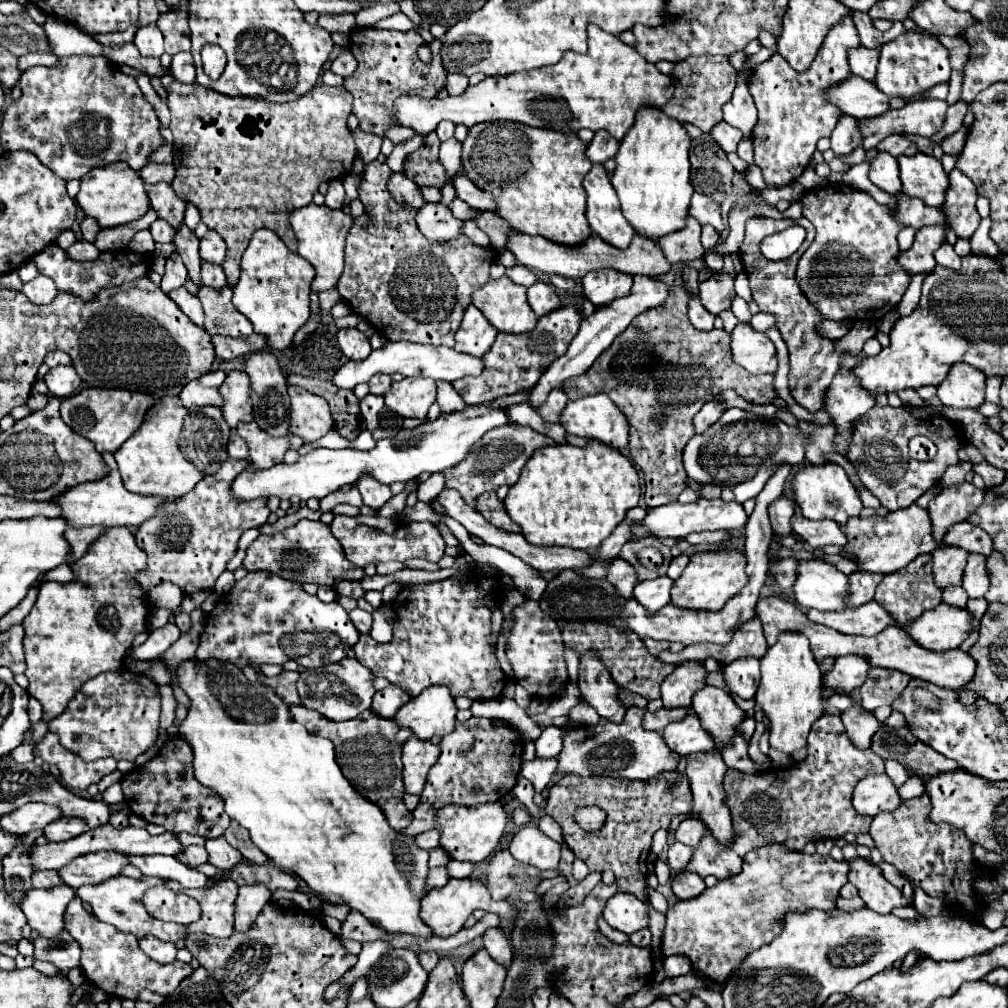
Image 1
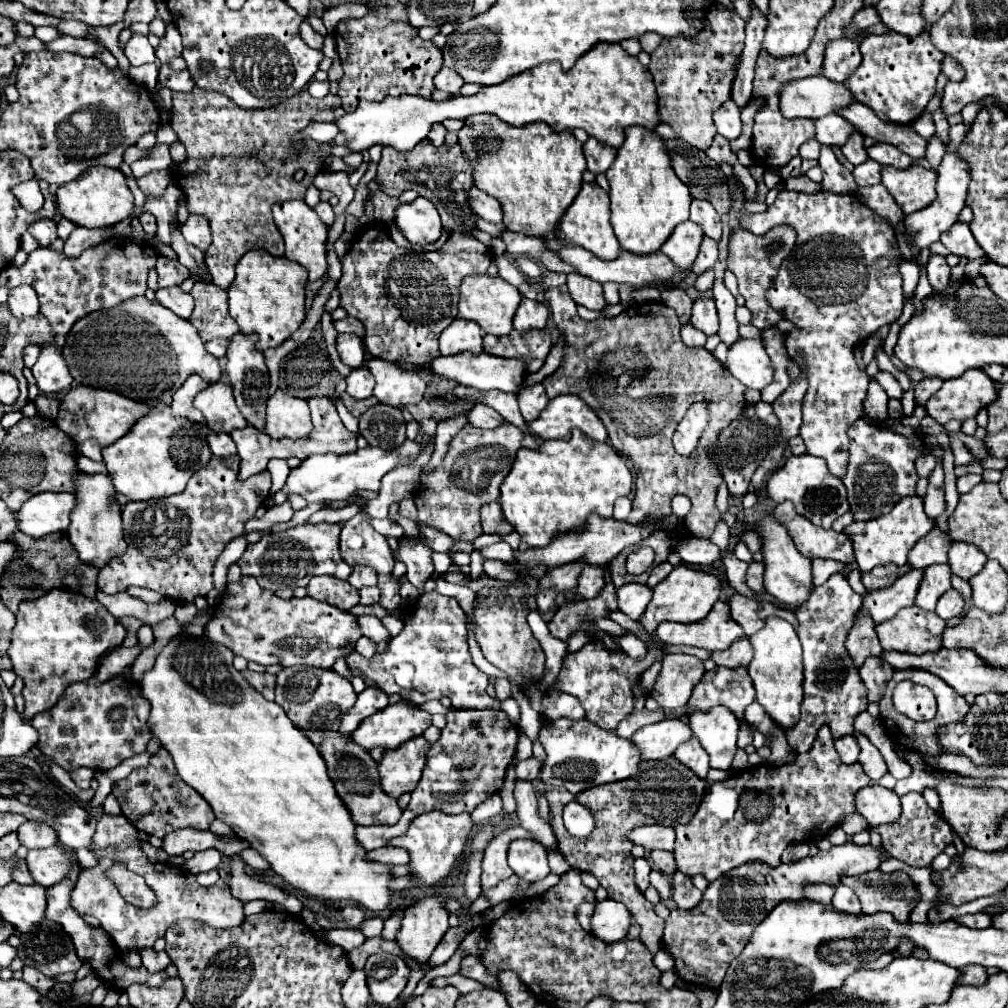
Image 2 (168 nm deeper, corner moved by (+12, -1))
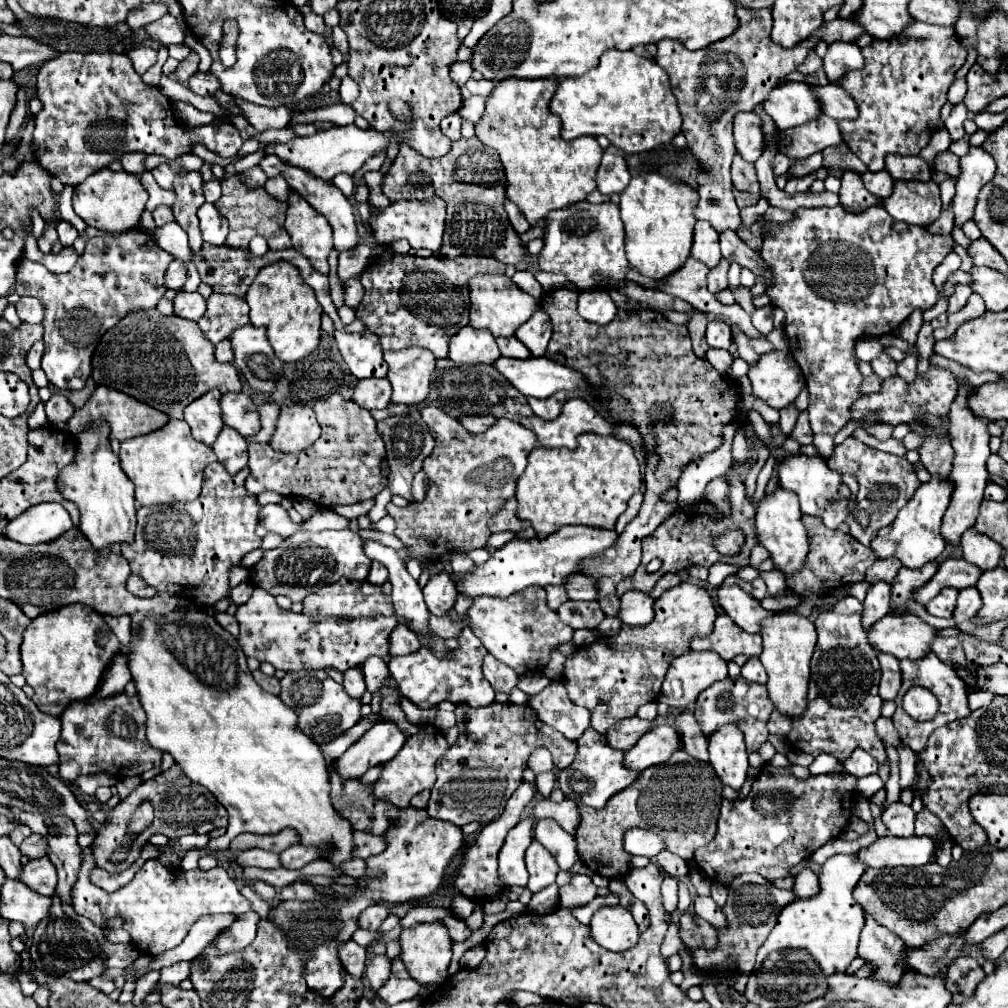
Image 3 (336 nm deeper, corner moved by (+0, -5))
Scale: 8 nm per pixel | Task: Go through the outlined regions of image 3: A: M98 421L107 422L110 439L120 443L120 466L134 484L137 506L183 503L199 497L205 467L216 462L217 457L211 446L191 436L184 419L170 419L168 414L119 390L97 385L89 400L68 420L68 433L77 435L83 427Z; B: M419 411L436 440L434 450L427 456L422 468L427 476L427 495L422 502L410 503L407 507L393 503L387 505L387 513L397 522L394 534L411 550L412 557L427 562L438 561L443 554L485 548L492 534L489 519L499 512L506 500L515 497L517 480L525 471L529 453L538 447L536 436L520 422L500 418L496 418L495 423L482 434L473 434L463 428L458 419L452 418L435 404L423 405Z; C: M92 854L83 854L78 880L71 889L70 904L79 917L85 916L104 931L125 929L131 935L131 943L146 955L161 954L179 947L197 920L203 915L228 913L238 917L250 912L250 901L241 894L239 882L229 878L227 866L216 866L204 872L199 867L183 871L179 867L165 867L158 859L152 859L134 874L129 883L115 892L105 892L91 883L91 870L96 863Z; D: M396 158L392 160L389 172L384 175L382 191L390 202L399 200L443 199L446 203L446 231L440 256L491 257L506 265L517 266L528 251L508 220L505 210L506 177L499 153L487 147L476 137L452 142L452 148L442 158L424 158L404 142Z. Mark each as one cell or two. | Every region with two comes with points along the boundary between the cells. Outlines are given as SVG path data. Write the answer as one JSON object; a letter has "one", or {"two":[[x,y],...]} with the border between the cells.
{"A":{"two":[[169,418],[158,429],[130,437],[120,443]]},"B":"one","C":"one","D":"one"}

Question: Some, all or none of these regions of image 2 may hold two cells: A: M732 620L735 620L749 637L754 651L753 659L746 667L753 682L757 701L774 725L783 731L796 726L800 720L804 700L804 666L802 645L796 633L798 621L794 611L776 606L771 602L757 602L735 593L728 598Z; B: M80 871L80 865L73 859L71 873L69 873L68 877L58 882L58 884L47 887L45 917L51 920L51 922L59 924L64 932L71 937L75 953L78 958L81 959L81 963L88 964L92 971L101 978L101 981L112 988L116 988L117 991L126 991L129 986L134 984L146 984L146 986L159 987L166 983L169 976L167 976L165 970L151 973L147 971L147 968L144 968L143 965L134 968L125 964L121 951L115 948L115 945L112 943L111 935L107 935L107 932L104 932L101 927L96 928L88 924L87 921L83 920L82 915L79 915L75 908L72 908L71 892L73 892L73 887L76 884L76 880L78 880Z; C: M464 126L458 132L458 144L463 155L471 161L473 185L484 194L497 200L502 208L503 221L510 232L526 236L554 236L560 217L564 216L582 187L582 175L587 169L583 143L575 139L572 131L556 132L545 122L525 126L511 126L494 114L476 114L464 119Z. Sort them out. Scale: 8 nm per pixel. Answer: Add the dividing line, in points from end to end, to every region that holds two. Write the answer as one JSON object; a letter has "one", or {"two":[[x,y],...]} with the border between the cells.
{"A":{"two":[[795,629],[782,617],[771,616],[760,629],[749,637]]},"B":"one","C":"one"}

